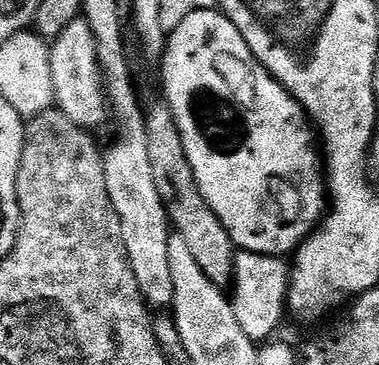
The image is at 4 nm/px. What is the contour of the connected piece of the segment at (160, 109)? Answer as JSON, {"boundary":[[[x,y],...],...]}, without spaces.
{"boundary":[[[163,100],[152,102],[149,106],[147,103],[144,123],[150,144],[154,184],[158,187],[158,196],[162,196],[171,229],[179,238],[186,240],[198,268],[202,268],[210,284],[221,288],[231,287],[236,273],[238,247],[232,242],[230,232],[226,232],[222,220],[218,220],[214,208],[206,204],[206,196],[202,196],[198,180],[194,180],[194,168],[190,168],[190,160],[186,160],[186,148],[182,144],[182,132],[174,120],[174,112],[170,112],[168,103]]]}

